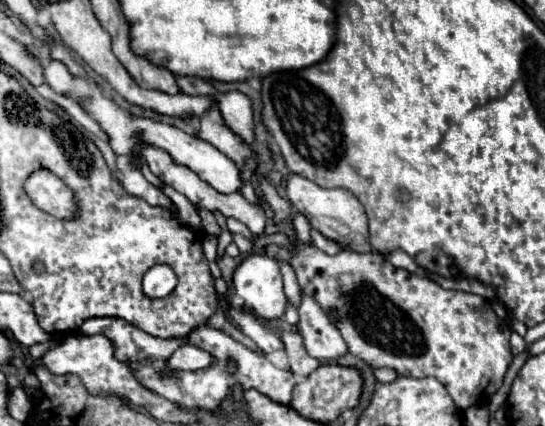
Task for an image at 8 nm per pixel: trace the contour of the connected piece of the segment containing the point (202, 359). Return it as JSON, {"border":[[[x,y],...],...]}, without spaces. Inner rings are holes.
{"border":[[[181,344],[171,358],[165,364],[165,370],[171,372],[191,372],[191,370],[201,370],[201,368],[209,368],[215,364],[215,358],[207,352],[201,350],[193,344]]]}

